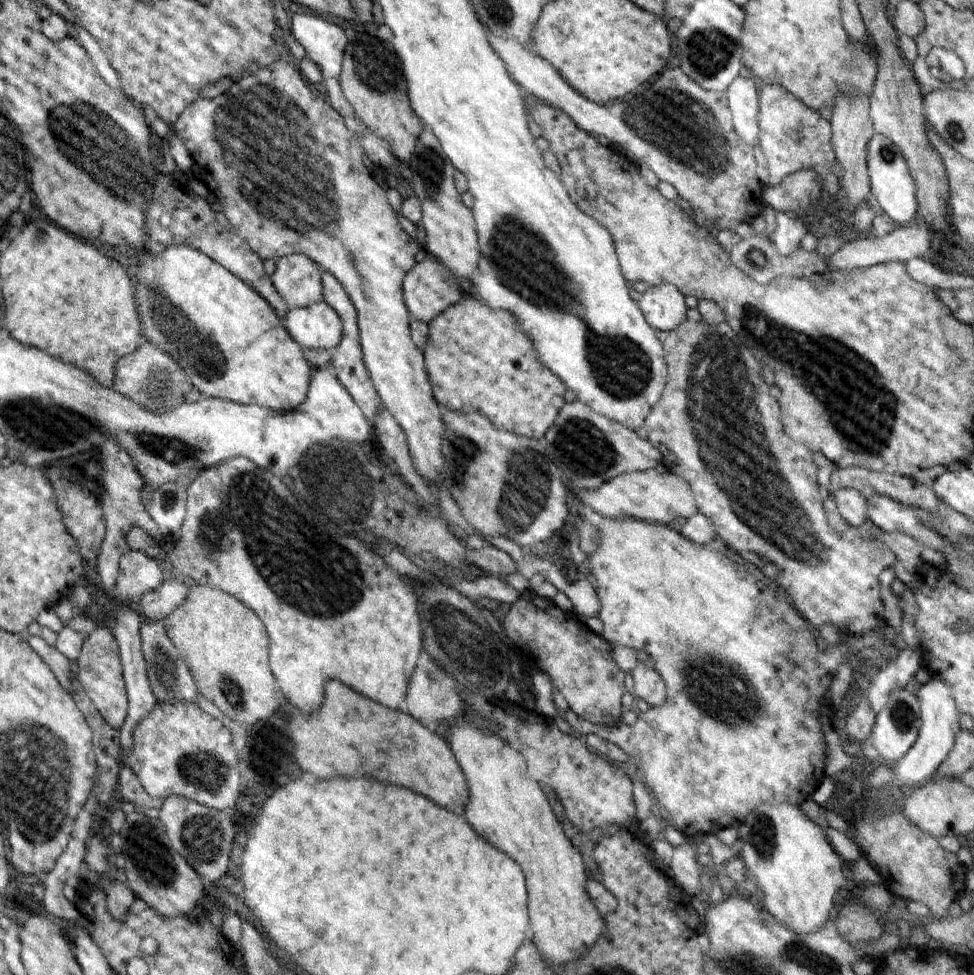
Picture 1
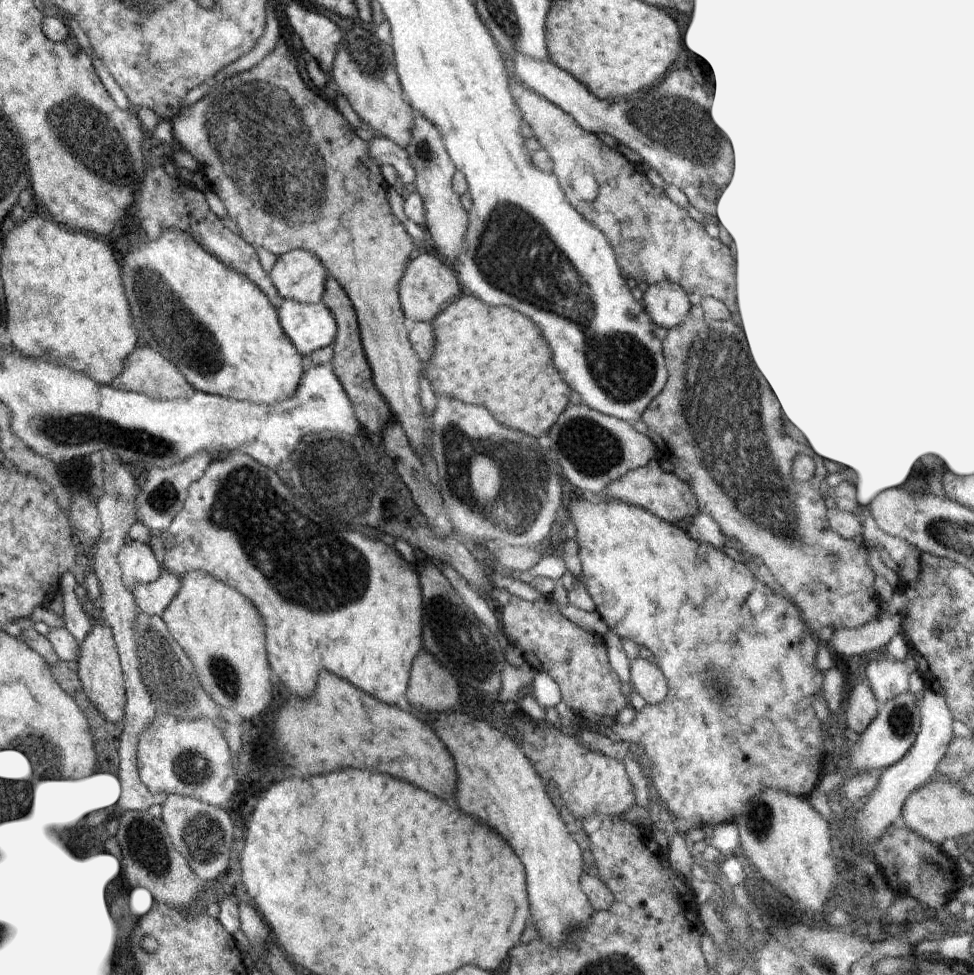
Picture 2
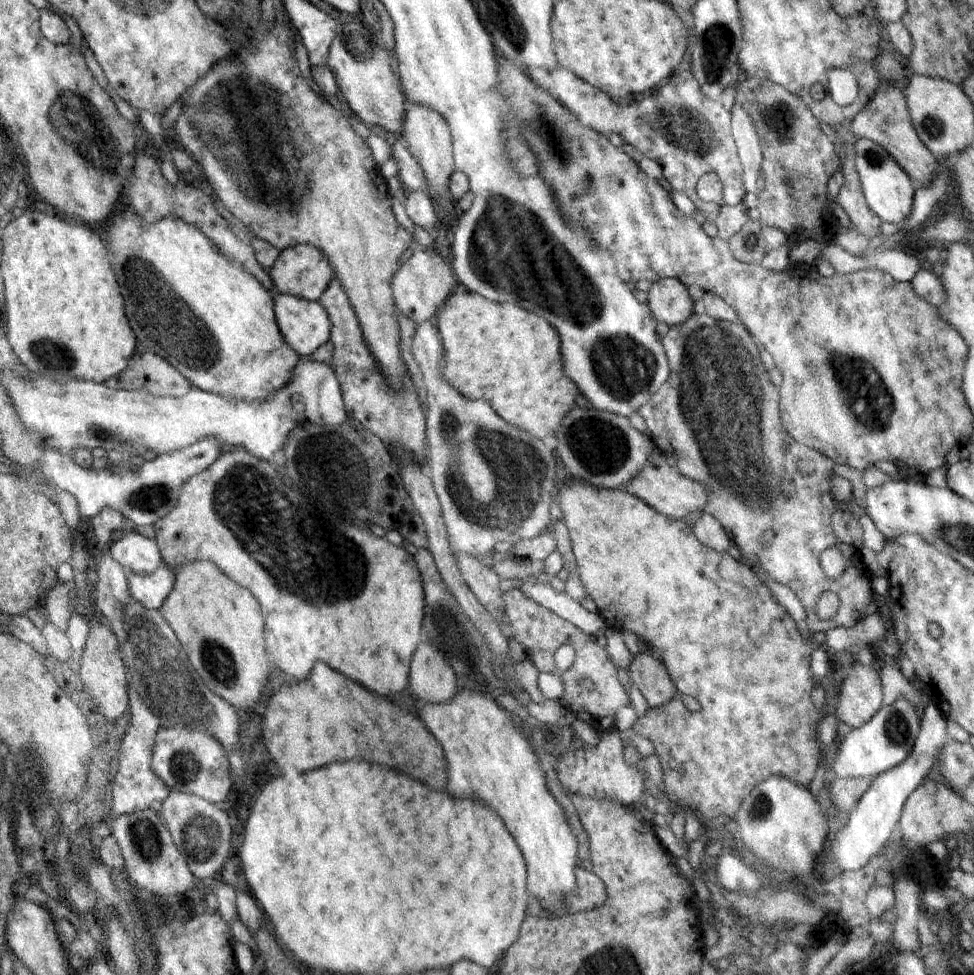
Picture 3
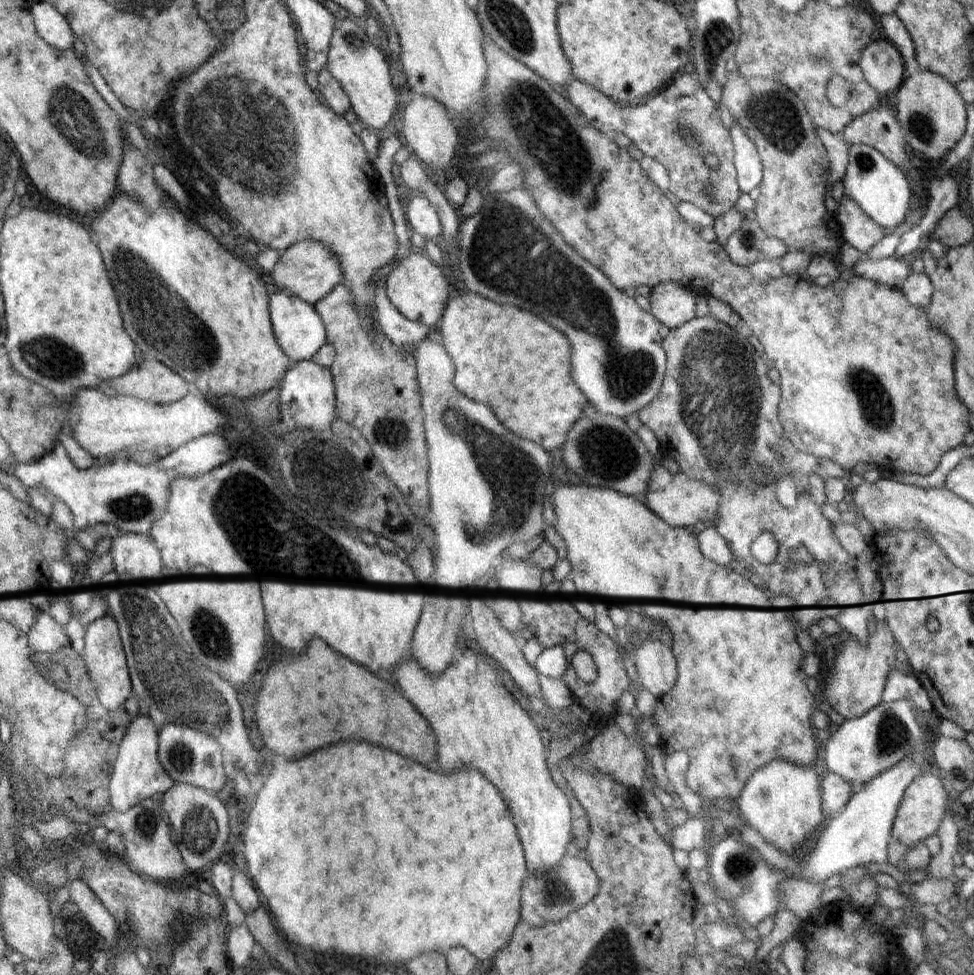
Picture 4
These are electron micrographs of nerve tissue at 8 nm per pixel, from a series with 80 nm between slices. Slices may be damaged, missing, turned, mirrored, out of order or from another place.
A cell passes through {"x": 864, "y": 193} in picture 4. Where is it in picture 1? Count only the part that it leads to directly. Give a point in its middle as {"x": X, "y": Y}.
{"x": 893, "y": 188}

